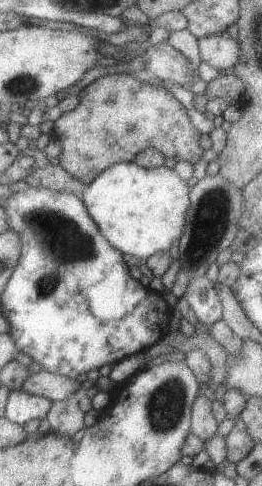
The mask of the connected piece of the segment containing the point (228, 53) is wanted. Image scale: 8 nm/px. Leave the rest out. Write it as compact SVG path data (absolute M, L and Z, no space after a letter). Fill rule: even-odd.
M227 32L220 35L197 38L200 59L214 67L217 72L226 73L234 67L240 57L240 47Z

